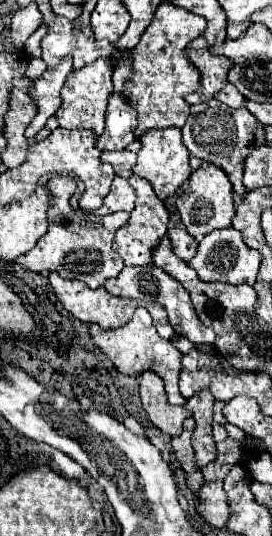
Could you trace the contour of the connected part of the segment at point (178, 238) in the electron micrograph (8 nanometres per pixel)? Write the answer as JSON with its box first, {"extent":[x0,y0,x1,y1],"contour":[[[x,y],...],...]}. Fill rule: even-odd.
{"extent":[167,226,197,262],"contour":[[[169,226],[167,236],[169,236],[171,242],[173,242],[173,252],[175,252],[181,260],[189,262],[189,260],[195,256],[195,252],[197,252],[197,240],[195,240],[185,228]]]}

